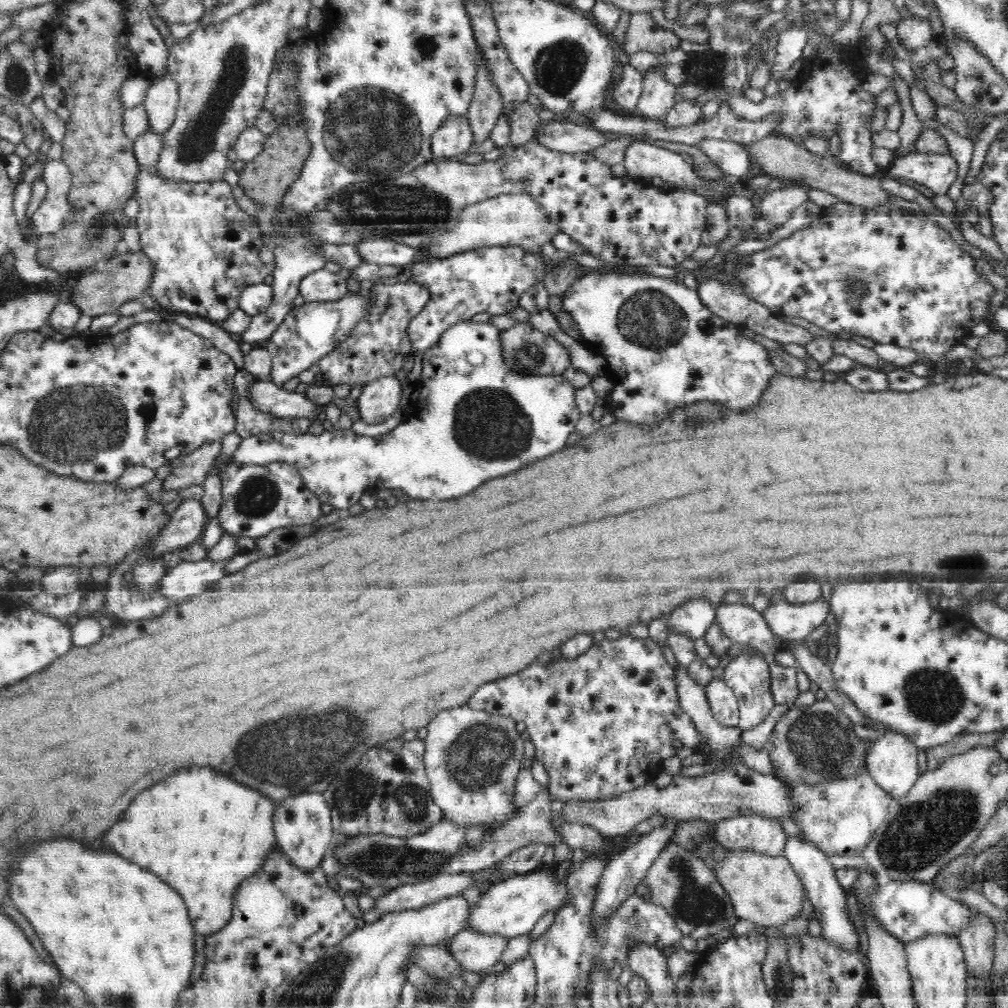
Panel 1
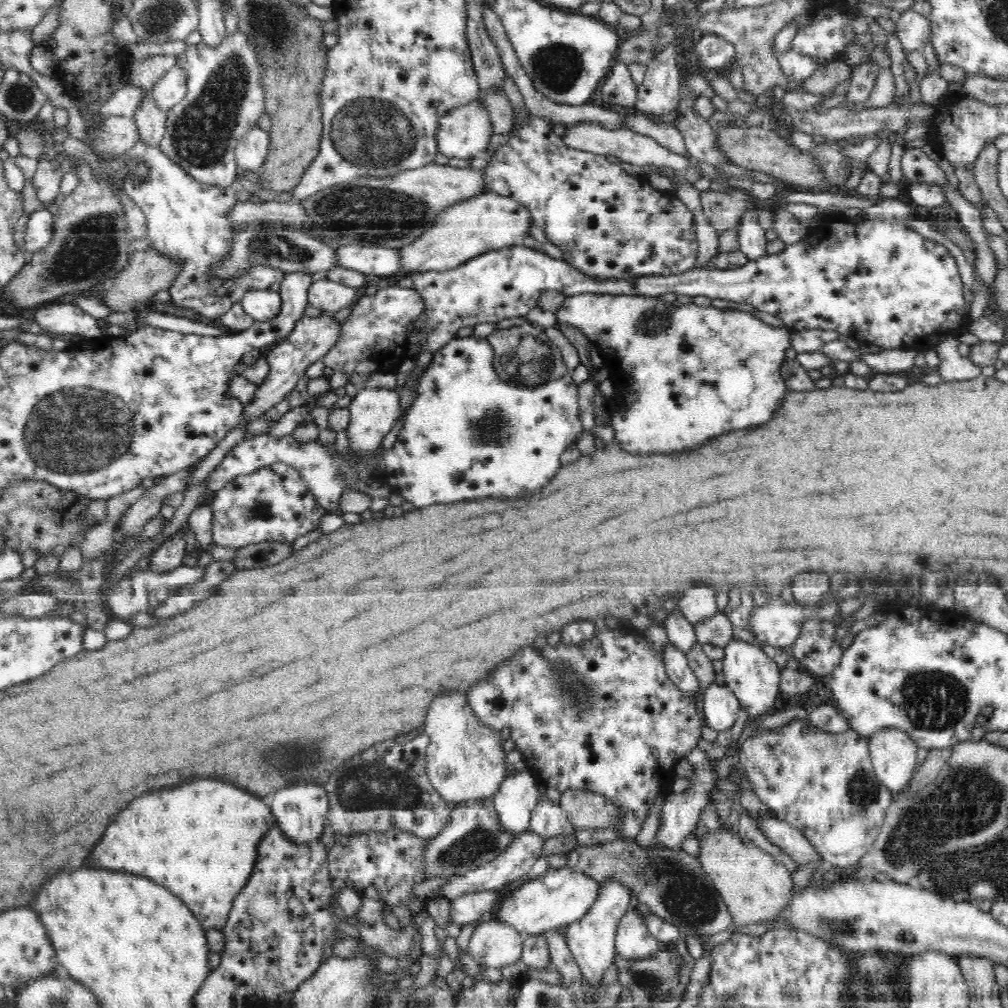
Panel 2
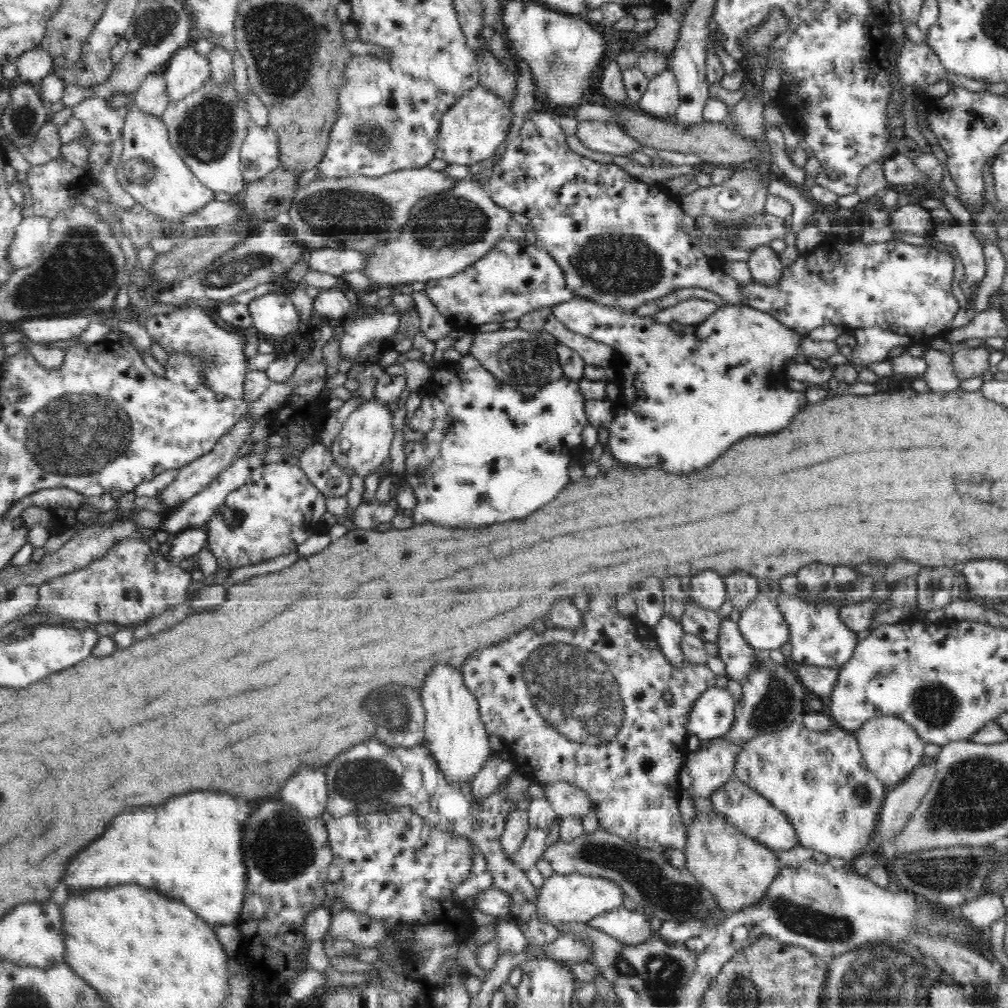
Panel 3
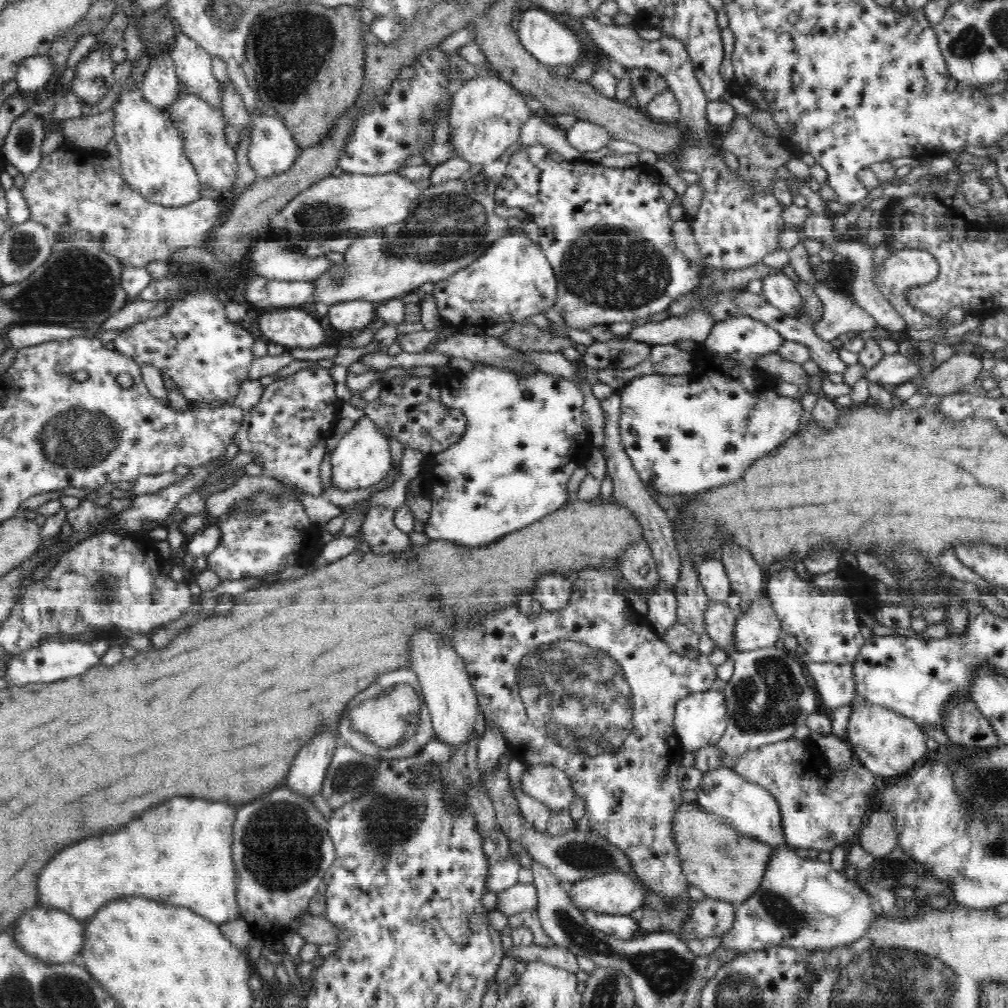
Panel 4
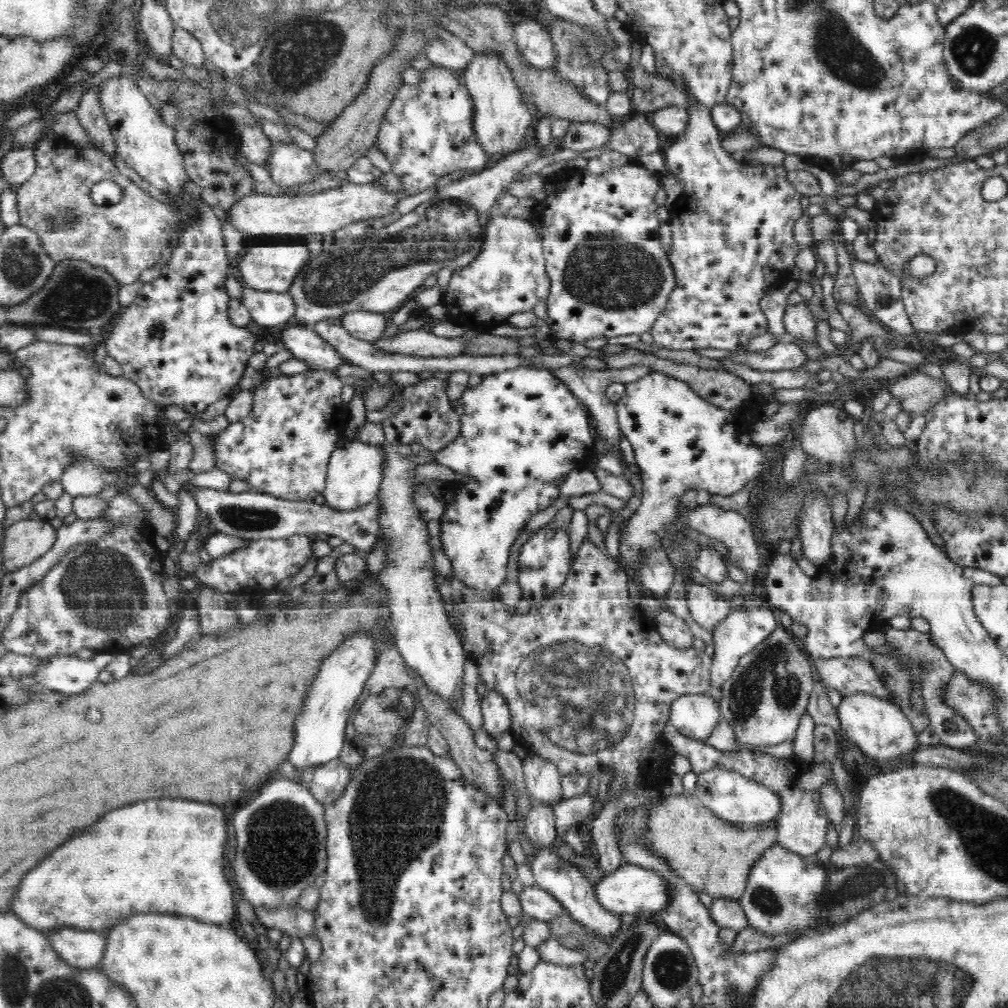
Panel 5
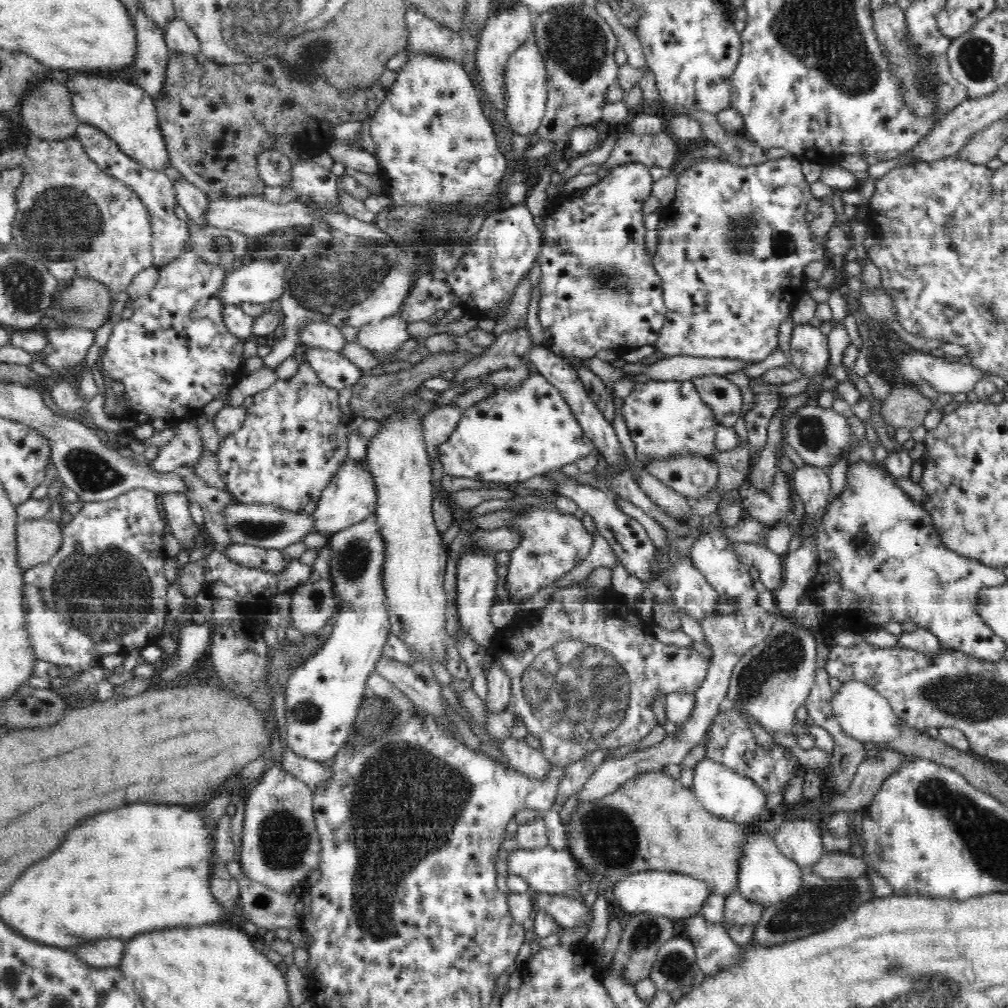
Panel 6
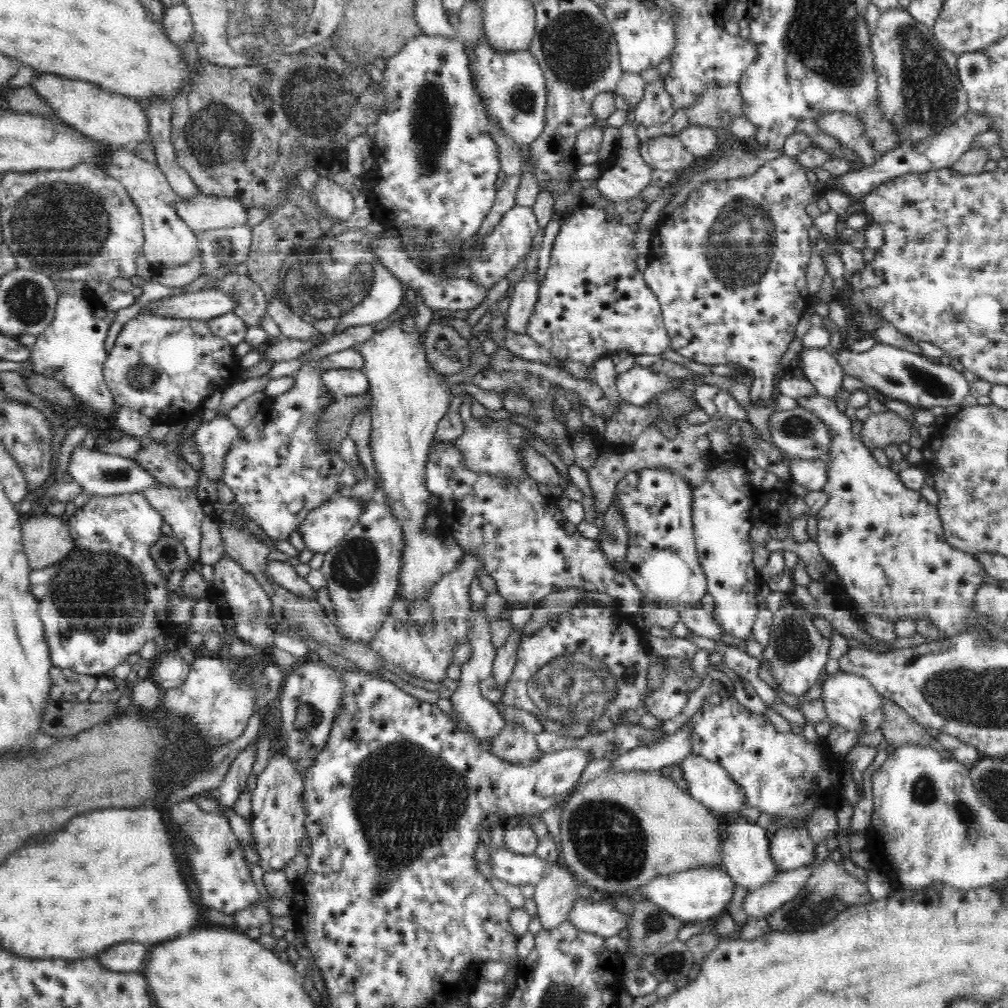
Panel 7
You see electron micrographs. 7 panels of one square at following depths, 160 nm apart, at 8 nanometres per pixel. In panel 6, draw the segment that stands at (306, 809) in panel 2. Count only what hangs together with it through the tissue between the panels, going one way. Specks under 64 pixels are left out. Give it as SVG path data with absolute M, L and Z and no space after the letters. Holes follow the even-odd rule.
M376 515L336 533L328 543L336 552L328 575L342 610L322 648L292 674L286 686L287 746L302 758L323 763L346 744L364 690L368 689L366 680L374 672L390 633L381 574L385 564L385 541Z

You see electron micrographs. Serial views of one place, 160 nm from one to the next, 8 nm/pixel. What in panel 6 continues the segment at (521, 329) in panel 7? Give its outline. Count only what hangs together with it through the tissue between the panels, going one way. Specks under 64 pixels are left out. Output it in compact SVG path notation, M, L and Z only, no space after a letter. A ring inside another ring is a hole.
M526 322L512 332L496 335L497 339L466 366L459 368L451 379L455 384L488 374L491 370L520 368L520 356L526 354L533 342Z

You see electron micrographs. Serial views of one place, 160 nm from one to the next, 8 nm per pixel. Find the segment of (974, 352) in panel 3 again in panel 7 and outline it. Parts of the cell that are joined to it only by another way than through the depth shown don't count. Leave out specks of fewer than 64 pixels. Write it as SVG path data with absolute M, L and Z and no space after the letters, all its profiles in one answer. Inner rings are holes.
M894 411L873 413L862 421L861 440L870 450L882 449L888 444L908 442L912 424Z

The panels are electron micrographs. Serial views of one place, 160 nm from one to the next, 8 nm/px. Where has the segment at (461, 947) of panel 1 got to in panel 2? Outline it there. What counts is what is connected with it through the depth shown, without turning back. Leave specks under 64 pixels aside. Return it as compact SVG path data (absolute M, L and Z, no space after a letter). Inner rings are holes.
M493 917L483 920L473 931L468 954L478 965L502 969L521 959L526 935Z

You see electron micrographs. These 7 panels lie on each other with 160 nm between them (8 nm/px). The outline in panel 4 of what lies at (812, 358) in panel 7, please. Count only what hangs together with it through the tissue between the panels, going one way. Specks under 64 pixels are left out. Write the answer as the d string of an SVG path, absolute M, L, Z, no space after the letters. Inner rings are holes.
M780 269L761 279L763 297L786 315L797 316L804 309L802 297L796 289L796 284Z

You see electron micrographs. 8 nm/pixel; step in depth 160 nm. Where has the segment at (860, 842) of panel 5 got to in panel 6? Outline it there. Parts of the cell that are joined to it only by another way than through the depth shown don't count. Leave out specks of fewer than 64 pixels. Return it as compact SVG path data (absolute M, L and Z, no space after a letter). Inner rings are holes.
M827 852L811 866L812 872L823 879L856 878L866 873L866 855L856 857L844 852Z

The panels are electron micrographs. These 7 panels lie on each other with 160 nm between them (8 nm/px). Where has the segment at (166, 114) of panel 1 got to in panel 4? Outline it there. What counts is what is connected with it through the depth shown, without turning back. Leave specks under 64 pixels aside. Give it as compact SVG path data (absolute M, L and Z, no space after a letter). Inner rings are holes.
M178 31L172 45L169 46L171 50L171 58L176 66L175 71L177 79L179 80L179 87L181 82L187 88L190 94L204 99L209 105L214 105L221 110L221 93L218 90L216 77L212 73L211 62L213 58L206 53L192 38L184 35Z

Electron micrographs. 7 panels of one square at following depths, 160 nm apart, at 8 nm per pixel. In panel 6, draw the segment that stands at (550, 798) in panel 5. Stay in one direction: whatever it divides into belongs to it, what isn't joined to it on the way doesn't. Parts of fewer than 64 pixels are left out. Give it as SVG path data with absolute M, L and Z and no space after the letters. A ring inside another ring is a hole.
M511 736L506 739L495 739L496 748L507 758L508 765L530 778L546 778L550 771L550 761L542 750L534 749L522 740L516 740Z

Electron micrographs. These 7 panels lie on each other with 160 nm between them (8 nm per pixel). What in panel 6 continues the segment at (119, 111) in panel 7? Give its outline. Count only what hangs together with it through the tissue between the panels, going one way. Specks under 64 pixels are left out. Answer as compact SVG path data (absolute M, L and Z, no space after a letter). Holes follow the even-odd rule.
M98 75L72 76L72 111L80 124L94 126L110 137L122 152L148 170L162 172L170 163L166 141L159 128L157 110L152 97L136 82Z

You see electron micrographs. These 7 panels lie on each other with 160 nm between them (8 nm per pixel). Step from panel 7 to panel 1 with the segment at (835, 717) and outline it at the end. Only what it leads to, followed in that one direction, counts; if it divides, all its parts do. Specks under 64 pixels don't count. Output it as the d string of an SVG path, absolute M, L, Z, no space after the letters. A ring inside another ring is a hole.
M892 730L888 733L882 732L871 745L865 766L878 786L881 786L890 793L893 799L896 799L908 794L921 775L918 771L917 754L917 747L902 733L896 733Z

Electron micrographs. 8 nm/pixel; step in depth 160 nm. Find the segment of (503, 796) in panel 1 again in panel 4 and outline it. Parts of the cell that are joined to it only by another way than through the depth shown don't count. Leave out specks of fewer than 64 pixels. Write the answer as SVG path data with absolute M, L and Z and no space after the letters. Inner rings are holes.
M420 630L412 640L412 666L418 674L422 699L428 707L436 732L435 739L448 743L458 751L462 744L472 740L478 716L476 691L469 681L470 675L465 662L454 652L452 646L444 644L438 634Z

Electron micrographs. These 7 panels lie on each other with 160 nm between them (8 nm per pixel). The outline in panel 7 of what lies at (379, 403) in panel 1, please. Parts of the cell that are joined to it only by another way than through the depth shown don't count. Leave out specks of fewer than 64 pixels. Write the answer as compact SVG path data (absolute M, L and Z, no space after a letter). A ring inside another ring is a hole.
M342 494L308 514L299 531L312 552L330 552L356 526L366 503Z

